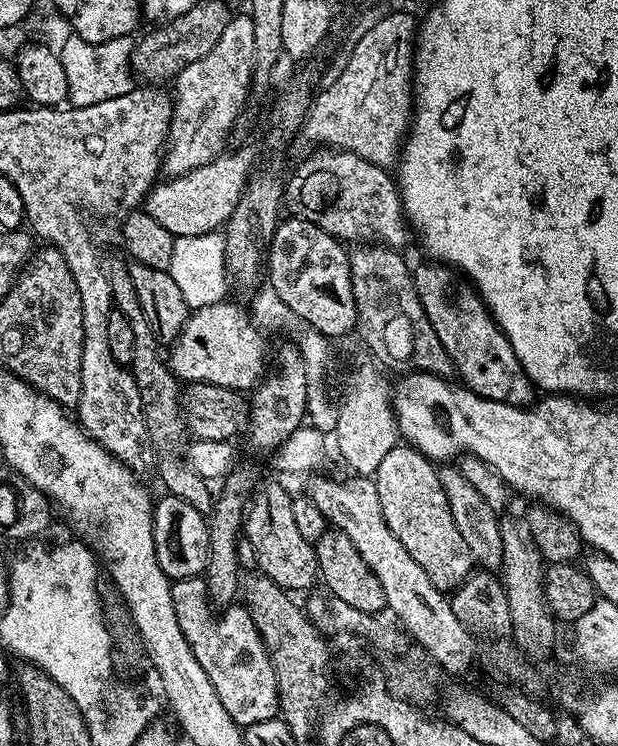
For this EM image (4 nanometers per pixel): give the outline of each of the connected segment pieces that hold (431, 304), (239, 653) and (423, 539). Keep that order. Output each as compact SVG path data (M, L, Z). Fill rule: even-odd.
M424 262L420 269L415 269L414 279L430 326L451 358L454 372L461 376L463 387L494 402L531 405L537 399L537 389L475 284L457 269L439 262Z
M203 575L175 581L172 585L174 614L178 614L178 626L186 634L186 642L194 650L194 658L206 670L206 678L214 682L218 698L226 706L226 712L241 726L275 720L281 715L280 694L275 666L271 654L259 634L254 618L244 606L228 606L217 620L208 620L208 585Z
M397 442L394 450L382 458L375 474L378 502L382 502L382 514L386 518L386 526L394 530L398 542L410 550L410 558L430 574L430 582L442 590L455 590L464 583L468 573L473 571L474 561L462 534L458 534L458 526L454 524L454 514L450 510L450 502L446 498L446 490L442 490L440 473L437 465L418 449L407 442Z

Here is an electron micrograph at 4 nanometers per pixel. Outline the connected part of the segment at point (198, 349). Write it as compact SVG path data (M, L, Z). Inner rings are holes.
M221 302L214 306L195 309L184 324L180 336L171 345L172 353L166 356L168 367L180 382L194 384L213 384L223 388L237 390L255 389L265 375L264 368L264 340L260 337L261 329L254 323L253 317L236 304Z

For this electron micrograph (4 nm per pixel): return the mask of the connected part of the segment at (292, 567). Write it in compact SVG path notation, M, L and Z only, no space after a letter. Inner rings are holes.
M268 484L260 493L258 492L247 509L242 532L254 546L259 571L285 590L308 588L315 581L317 583L316 550L298 531L292 505L293 493L288 493L280 484Z

